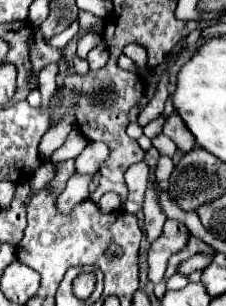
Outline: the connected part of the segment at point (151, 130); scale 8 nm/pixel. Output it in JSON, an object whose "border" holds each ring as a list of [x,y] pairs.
{"border":[[[161,114],[158,118],[152,120],[152,122],[148,122],[148,124],[144,126],[144,134],[146,134],[148,138],[154,138],[156,134],[160,134],[160,132],[162,132],[162,126],[164,126],[164,123],[165,117]]]}

